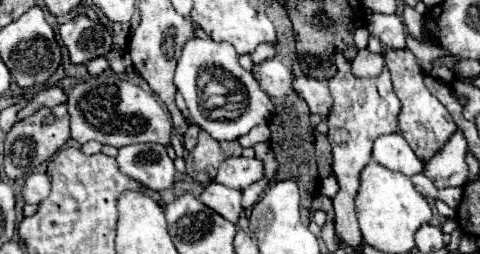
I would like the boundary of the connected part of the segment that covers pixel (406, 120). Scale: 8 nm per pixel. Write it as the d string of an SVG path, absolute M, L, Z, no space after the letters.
M386 50L384 62L392 74L394 92L402 102L402 110L398 116L398 132L416 152L416 156L422 162L426 162L436 152L442 150L442 146L448 142L448 138L456 132L456 124L454 124L452 116L448 114L448 110L438 102L438 98L434 98L428 92L428 88L424 86L424 74L410 50Z

